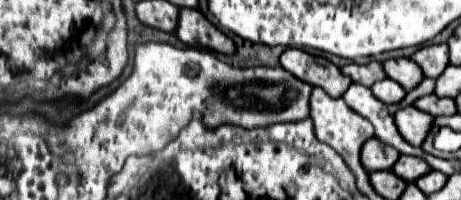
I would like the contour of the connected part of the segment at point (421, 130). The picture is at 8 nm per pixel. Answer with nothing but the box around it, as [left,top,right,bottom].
[395,105,433,147]

